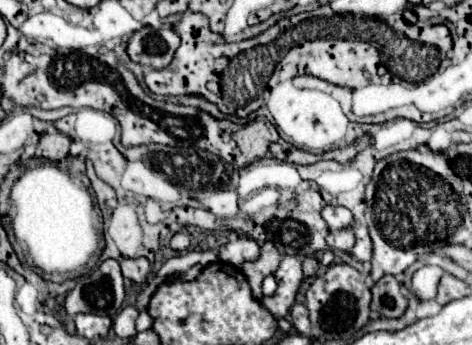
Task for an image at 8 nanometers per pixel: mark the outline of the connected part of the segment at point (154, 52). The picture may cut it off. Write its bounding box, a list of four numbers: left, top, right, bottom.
[128,27,180,69]

